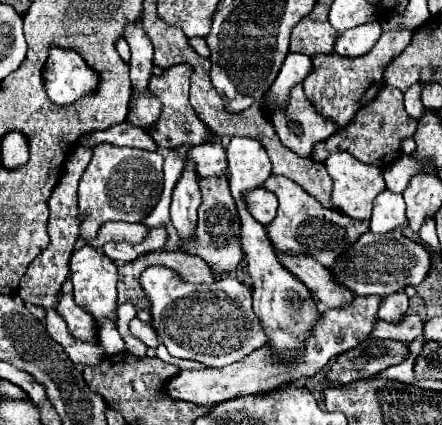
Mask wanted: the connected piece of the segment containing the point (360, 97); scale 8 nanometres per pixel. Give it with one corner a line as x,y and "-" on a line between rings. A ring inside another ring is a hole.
413,31
383,33
369,53
365,53
361,57
355,57
355,59
341,57
341,55
335,55
335,53
329,53
329,55
317,53
311,59
313,61
313,71
303,81
305,95
309,95
309,101
315,105
317,113
321,113
323,117
329,117
339,127
345,127
355,117
355,113
361,107
365,107
365,103
373,101
377,91
381,91
385,67
409,45
411,35
413,35

